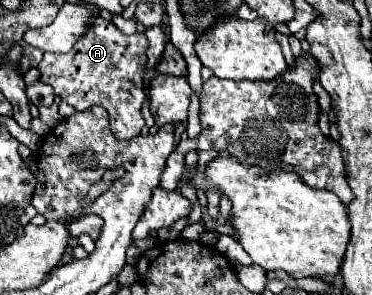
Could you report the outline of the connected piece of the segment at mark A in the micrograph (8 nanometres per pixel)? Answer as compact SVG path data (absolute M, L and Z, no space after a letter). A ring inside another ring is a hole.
M95 16L91 28L75 42L75 48L67 54L45 52L39 62L41 82L51 84L55 94L75 110L89 110L91 106L103 106L109 112L111 130L119 140L131 140L139 136L145 126L141 116L141 104L145 100L141 68L147 62L145 34L125 36L117 26L101 16Z

